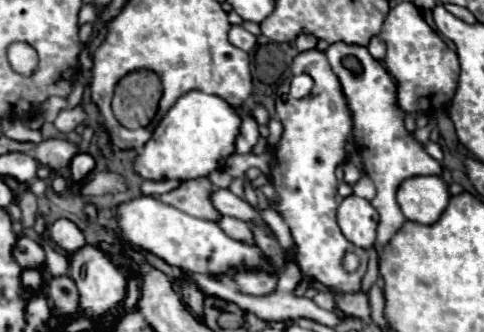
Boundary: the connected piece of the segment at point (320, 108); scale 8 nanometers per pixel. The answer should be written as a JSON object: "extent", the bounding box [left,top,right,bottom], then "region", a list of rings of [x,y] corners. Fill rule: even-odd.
{"extent":[271,51,369,293],"region":[[[303,51],[291,63],[291,73],[307,73],[313,77],[315,87],[309,97],[291,99],[287,103],[281,101],[281,95],[287,95],[287,89],[281,89],[277,97],[277,115],[283,125],[283,135],[279,147],[275,149],[275,165],[271,169],[273,187],[277,193],[277,201],[271,203],[281,219],[287,223],[293,239],[293,261],[299,265],[301,273],[323,283],[335,293],[357,293],[361,289],[361,279],[367,271],[369,253],[345,239],[337,221],[337,179],[335,169],[345,161],[345,141],[351,133],[351,115],[345,107],[343,93],[339,87],[339,79],[329,67],[327,57],[317,51]],[[345,253],[355,253],[361,259],[357,271],[347,271],[343,267]]]}

